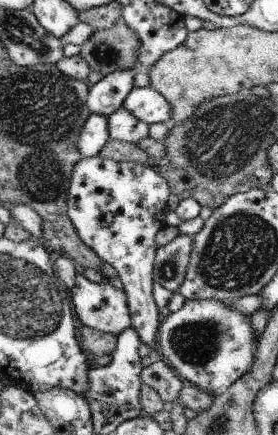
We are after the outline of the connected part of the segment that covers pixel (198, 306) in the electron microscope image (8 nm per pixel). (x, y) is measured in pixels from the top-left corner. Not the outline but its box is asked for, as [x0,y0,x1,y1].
[158,300,258,392]

